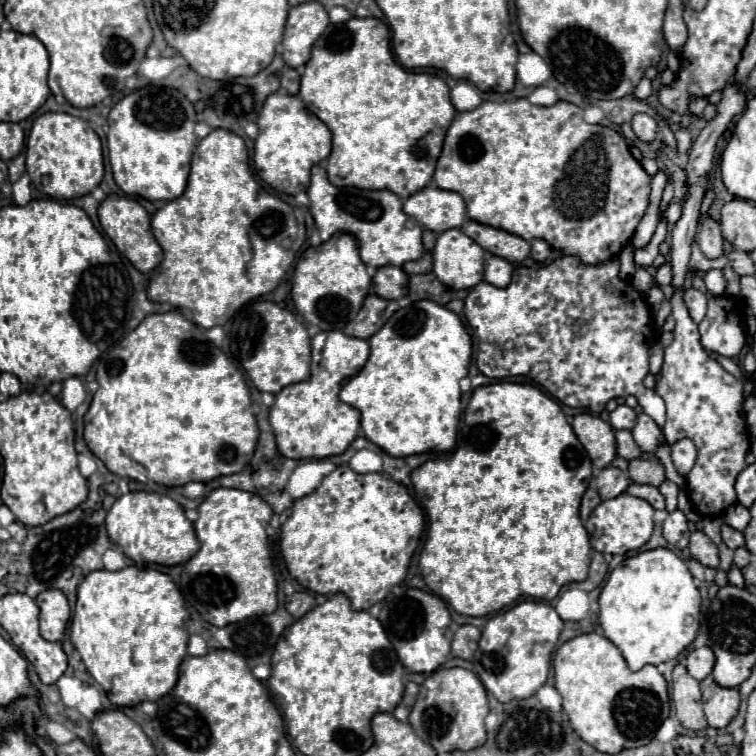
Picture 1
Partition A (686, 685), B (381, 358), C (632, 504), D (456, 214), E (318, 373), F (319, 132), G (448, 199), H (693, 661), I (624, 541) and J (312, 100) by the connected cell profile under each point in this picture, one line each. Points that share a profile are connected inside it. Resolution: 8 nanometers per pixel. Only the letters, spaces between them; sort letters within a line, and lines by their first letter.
A
B
C I
D G
E
F
H
J

